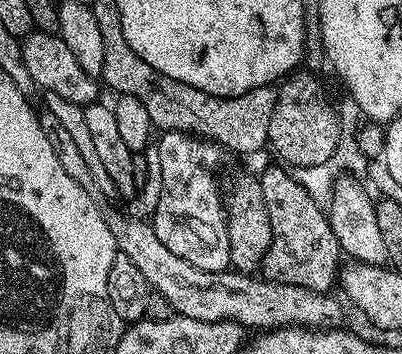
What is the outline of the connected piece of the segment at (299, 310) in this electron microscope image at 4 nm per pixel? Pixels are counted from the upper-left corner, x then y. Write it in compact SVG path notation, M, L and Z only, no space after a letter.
M109 215L107 222L116 239L119 255L130 258L130 262L138 266L138 271L146 278L152 291L162 294L177 316L198 318L202 322L232 320L246 330L270 330L289 326L336 330L343 325L340 323L344 320L345 305L340 305L335 300L335 295L265 280L259 275L246 272L198 270L198 266L186 262L186 258L178 258L178 254L162 246L162 238L158 238L147 219L131 220L128 216Z

